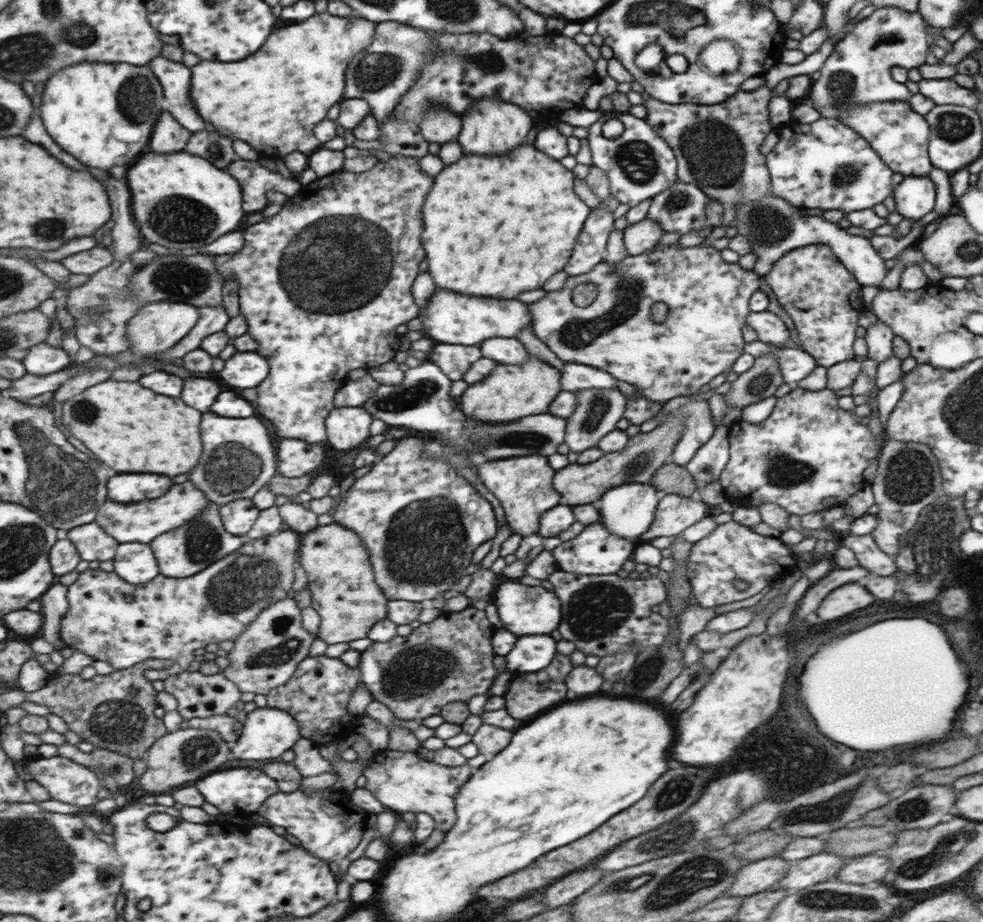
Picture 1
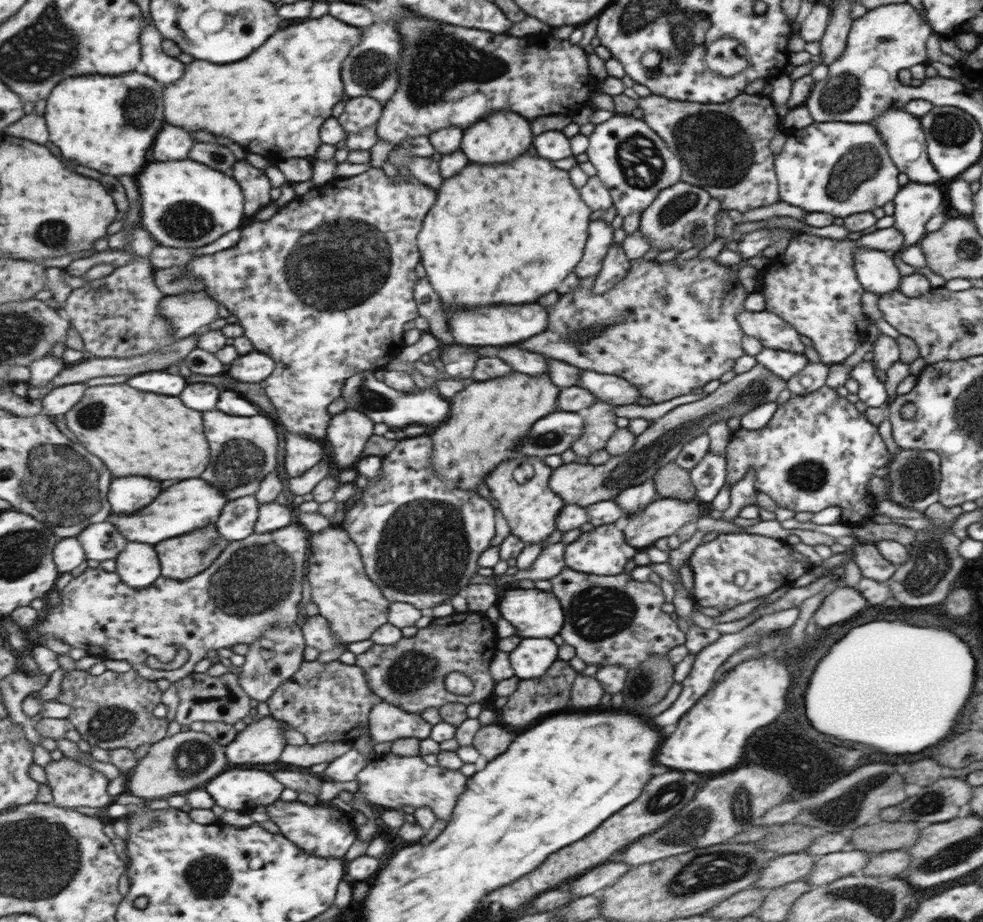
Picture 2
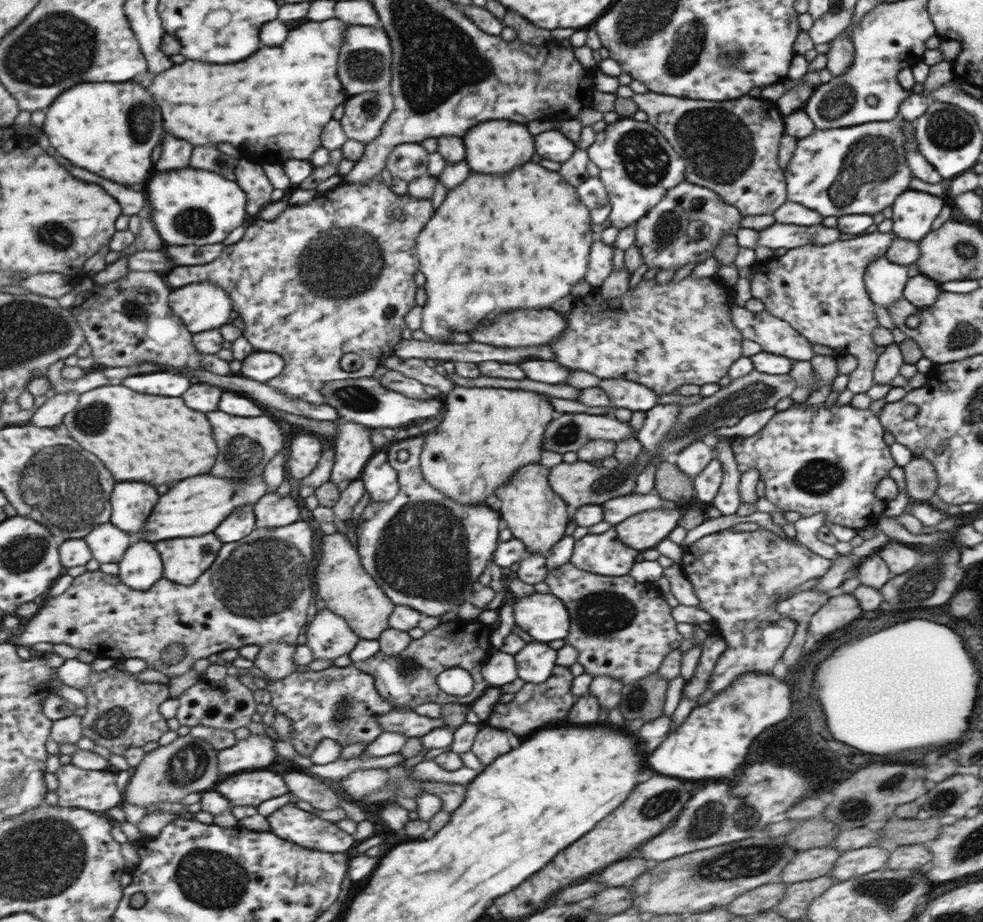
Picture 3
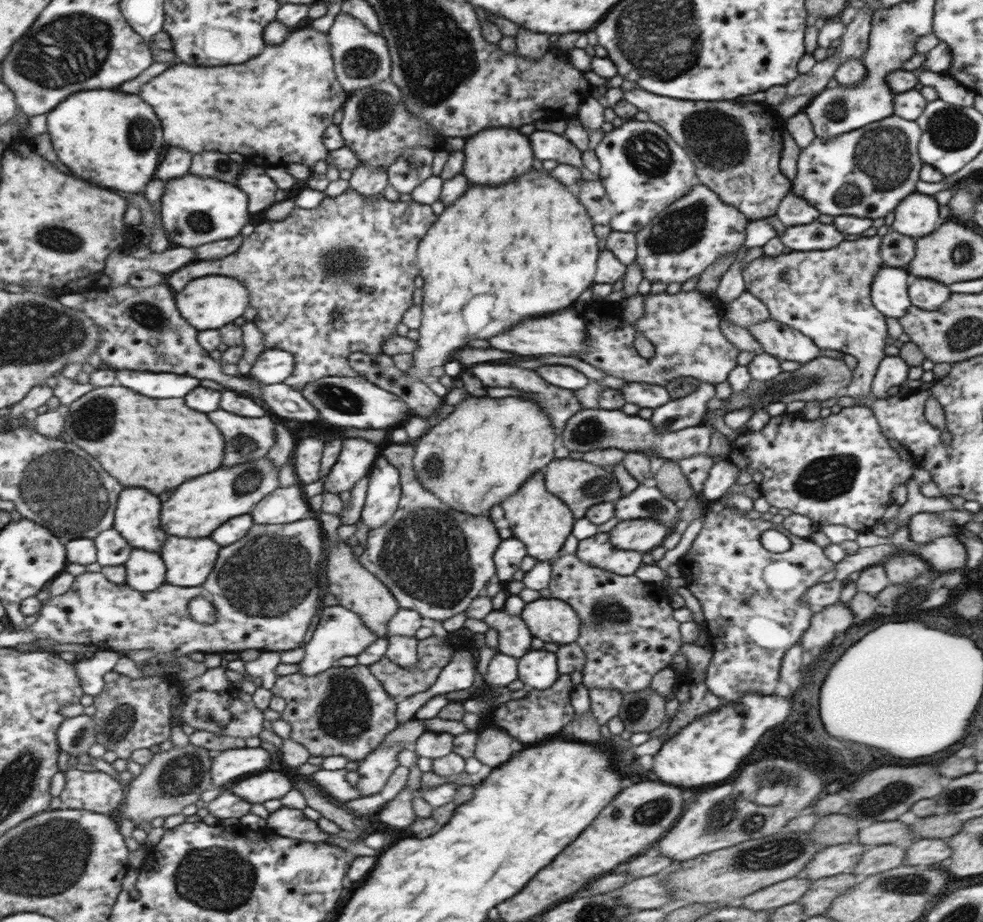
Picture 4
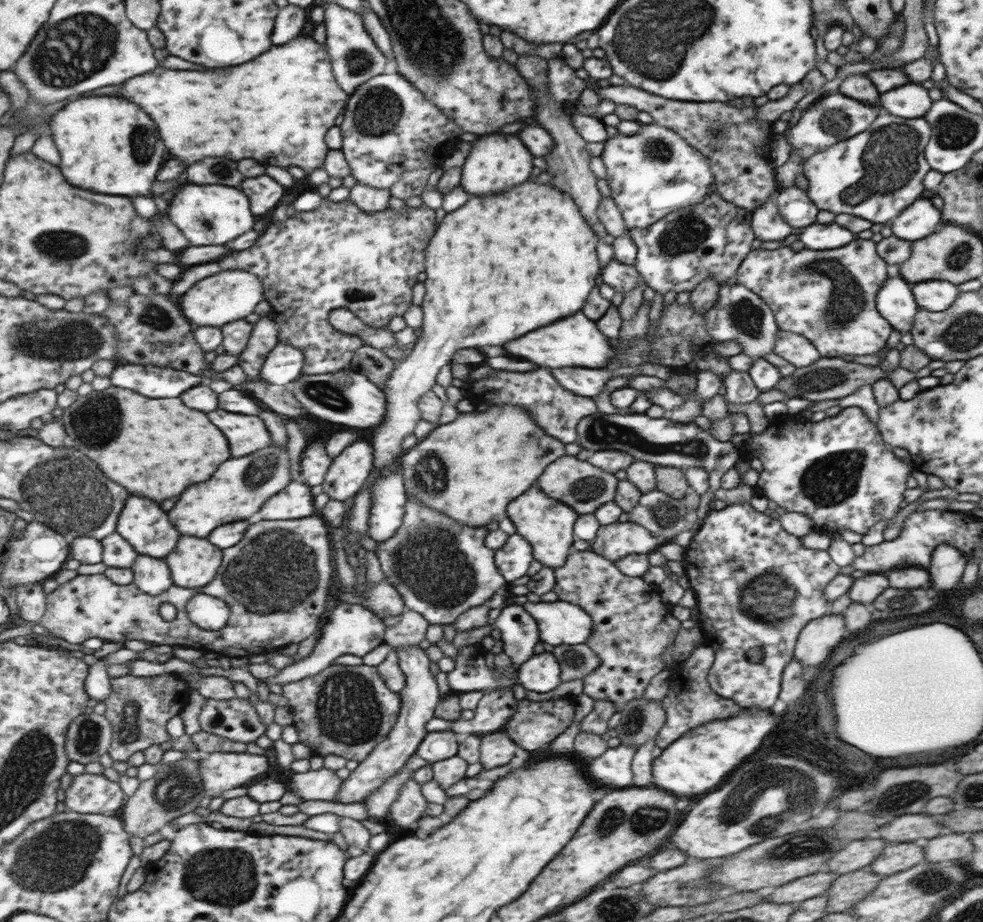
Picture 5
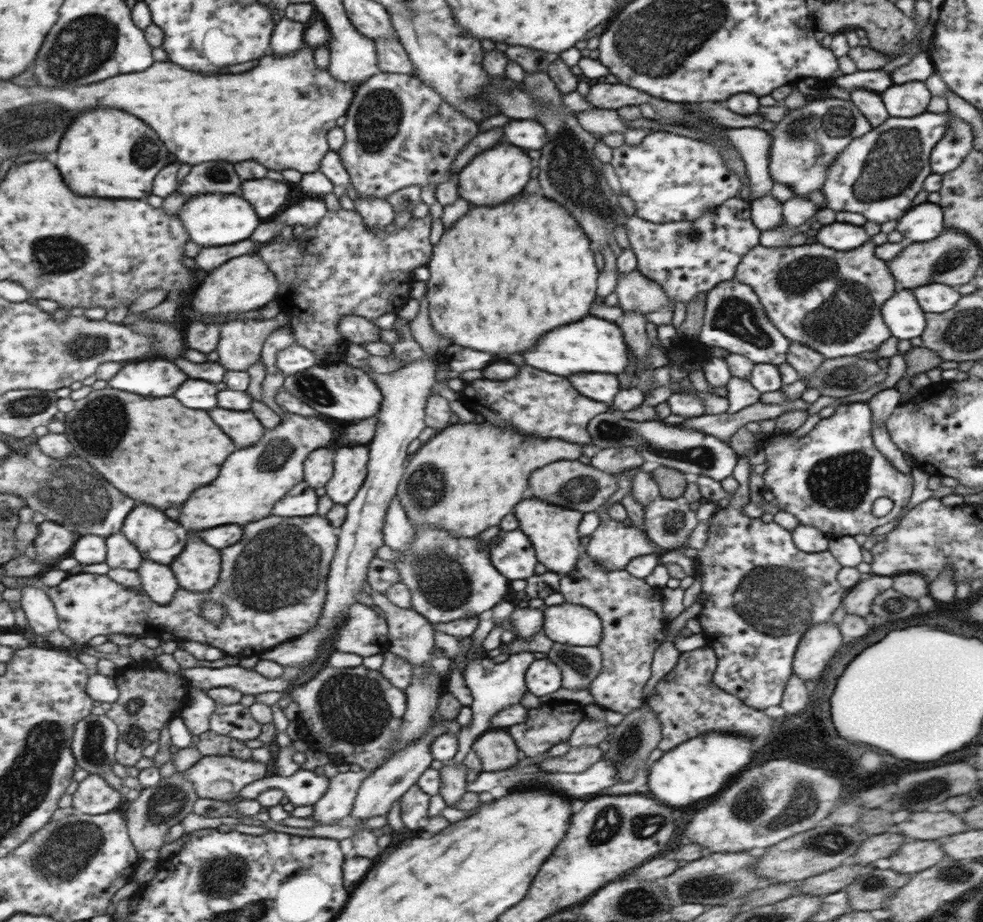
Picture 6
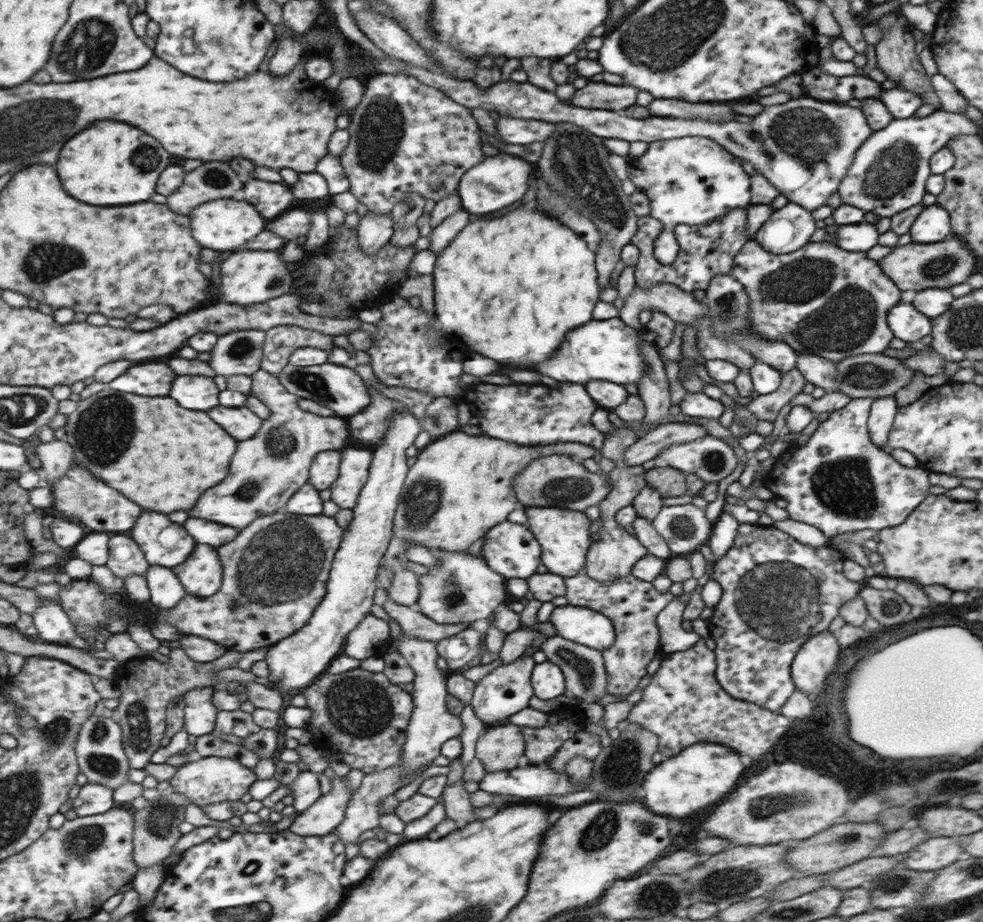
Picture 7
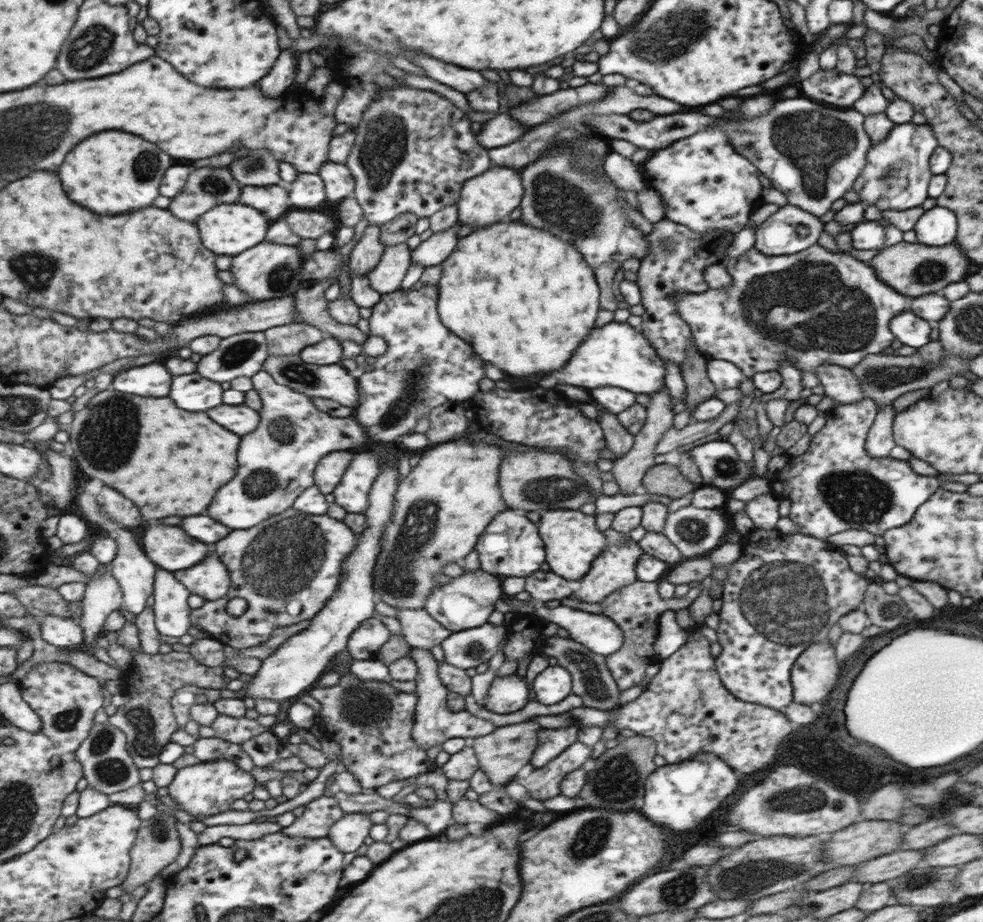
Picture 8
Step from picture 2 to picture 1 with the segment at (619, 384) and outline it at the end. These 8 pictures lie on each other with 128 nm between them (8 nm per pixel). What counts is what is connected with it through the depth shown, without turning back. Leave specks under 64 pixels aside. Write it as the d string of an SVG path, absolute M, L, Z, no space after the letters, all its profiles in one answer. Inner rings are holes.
M564 362L561 372L561 387L565 391L596 388L599 390L617 389L616 378L603 369L591 365Z

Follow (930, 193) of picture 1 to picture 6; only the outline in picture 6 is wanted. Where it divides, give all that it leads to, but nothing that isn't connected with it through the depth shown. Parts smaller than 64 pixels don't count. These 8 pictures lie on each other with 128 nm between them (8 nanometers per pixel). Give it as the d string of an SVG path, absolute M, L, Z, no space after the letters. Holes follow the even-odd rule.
M923 201L912 206L907 216L901 216L895 230L907 238L907 242L925 242L937 238L947 230L943 223L942 208L934 203Z

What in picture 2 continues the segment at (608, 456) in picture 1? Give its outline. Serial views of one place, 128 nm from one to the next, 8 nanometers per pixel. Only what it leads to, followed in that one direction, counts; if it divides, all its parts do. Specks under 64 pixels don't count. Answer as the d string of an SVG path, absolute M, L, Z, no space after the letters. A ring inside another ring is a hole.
M756 362L747 372L737 374L728 382L721 383L705 397L675 406L657 420L650 422L649 426L635 437L633 446L626 453L610 456L600 465L572 462L552 469L549 487L562 497L566 505L586 507L602 500L613 499L619 491L635 487L647 478L652 478L651 474L655 474L662 465L673 461L691 439L705 434L710 424L725 421L729 416L741 416L760 404L773 402L785 388L786 381Z

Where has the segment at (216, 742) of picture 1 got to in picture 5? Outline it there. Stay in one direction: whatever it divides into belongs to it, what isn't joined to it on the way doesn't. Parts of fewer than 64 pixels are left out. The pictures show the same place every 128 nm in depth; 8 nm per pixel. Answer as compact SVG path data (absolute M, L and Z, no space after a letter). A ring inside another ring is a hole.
M186 756L172 765L165 765L162 762L160 765L163 768L153 778L140 781L138 789L126 799L123 806L126 831L141 839L157 832L165 824L172 824L175 818L194 812L207 794L199 772L200 761L191 760Z

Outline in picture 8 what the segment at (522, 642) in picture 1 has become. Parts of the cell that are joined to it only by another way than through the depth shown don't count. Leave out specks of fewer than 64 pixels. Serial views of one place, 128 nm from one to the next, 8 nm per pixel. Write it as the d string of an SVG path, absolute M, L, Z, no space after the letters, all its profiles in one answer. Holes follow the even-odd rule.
M558 665L547 666L545 670L541 670L541 672L533 678L530 689L534 692L535 701L548 705L563 700L565 696L573 691L572 684L573 678L571 678L570 674L567 673L565 669Z

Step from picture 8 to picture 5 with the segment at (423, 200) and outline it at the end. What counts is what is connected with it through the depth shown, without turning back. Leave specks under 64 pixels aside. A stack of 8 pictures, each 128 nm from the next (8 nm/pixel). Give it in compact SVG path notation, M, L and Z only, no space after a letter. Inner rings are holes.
M381 74L372 77L349 95L344 121L340 127L344 134L342 149L347 157L350 175L357 184L388 190L401 178L403 171L427 167L433 170L441 167L453 154L454 147L459 143L458 136L463 133L462 126L451 122L433 101L426 100L402 74Z

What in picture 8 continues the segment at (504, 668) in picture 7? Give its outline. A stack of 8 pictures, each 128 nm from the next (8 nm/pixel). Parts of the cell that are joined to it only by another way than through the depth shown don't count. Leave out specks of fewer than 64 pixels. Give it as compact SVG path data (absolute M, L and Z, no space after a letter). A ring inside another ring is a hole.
M515 673L499 678L493 677L482 702L486 704L484 708L489 712L507 714L523 708L528 701L530 690L525 681Z

